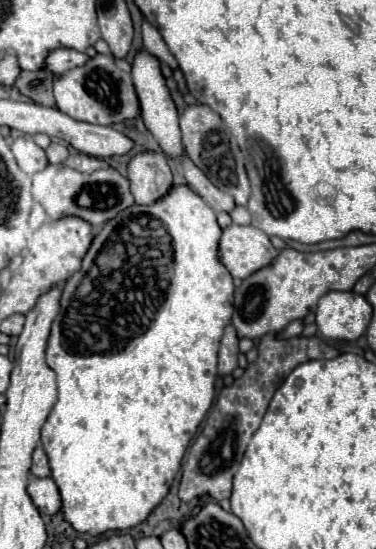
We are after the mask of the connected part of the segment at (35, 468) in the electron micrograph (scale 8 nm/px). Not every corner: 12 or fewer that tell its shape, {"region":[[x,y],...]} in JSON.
{"region":[[40,446],[32,454],[32,472],[38,478],[50,476],[48,458]]}

